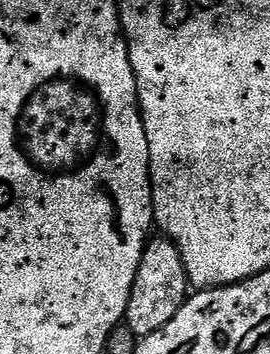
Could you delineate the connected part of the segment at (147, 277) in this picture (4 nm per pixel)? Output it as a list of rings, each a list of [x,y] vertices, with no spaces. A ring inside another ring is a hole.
[[[156,235],[154,238],[148,239],[127,303],[125,324],[128,324],[139,338],[161,330],[161,326],[165,326],[165,322],[169,322],[173,318],[173,314],[177,314],[177,310],[189,295],[187,267],[179,252],[179,245],[166,235],[159,235],[159,237]]]

